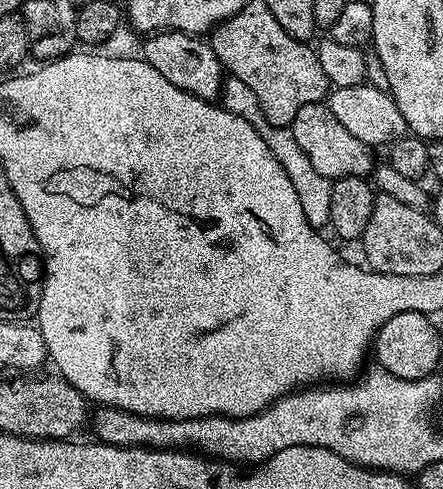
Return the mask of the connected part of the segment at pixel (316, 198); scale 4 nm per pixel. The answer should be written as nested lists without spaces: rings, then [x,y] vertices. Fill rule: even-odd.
[[[229,75],[225,79],[222,106],[230,114],[238,114],[238,118],[246,118],[246,122],[250,122],[250,126],[254,126],[254,130],[258,130],[258,134],[262,134],[266,146],[270,146],[270,154],[274,154],[274,158],[278,158],[282,170],[286,170],[286,174],[290,174],[290,182],[294,182],[294,191],[298,194],[298,202],[302,202],[302,214],[306,214],[306,222],[310,222],[310,226],[314,229],[327,229],[330,225],[332,181],[327,180],[322,174],[318,174],[318,170],[314,170],[310,158],[306,158],[302,146],[298,146],[291,127],[279,128],[269,122],[262,114],[262,106],[254,95],[254,90],[250,90],[250,86],[246,86],[246,82],[242,82],[242,78],[237,76]]]

